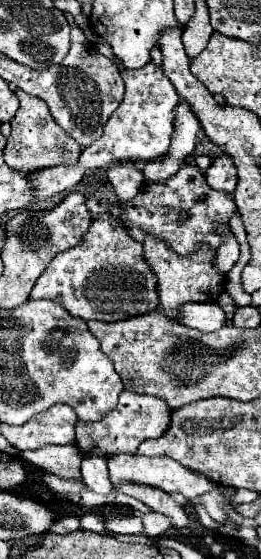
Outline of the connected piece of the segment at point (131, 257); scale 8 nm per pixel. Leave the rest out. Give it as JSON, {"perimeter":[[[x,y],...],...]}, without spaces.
{"perimeter":[[[111,212],[99,214],[75,248],[51,260],[47,272],[35,282],[29,300],[51,300],[85,322],[117,322],[155,310],[159,304],[155,296],[155,278],[143,260],[143,246],[133,240],[119,222],[121,220]]]}

